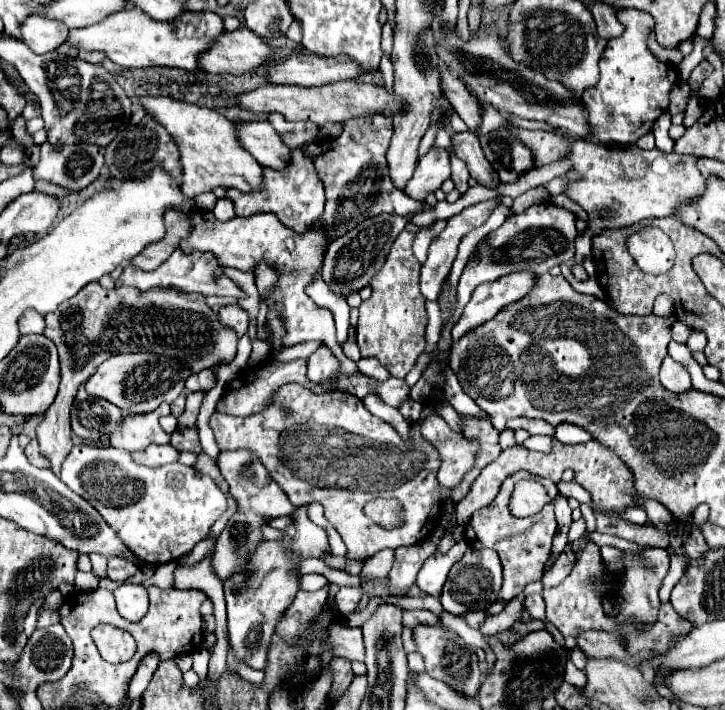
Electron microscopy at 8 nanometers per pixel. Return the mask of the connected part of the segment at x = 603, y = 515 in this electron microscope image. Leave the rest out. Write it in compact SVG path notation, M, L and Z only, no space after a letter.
M553 439L553 449L549 453L541 453L541 451L531 451L523 445L515 445L515 447L509 447L509 449L503 449L499 459L489 463L481 475L473 481L471 489L469 489L469 495L465 495L465 499L459 503L457 507L457 521L459 525L467 525L471 515L489 505L501 483L505 481L505 477L517 473L517 471L529 471L533 473L535 477L547 477L554 483L558 483L561 480L562 473L567 469L573 469L575 471L575 481L587 489L591 493L591 503L593 503L593 509L595 509L595 519L597 532L602 534L608 534L612 536L621 537L621 539L627 539L627 541L633 541L633 543L639 543L639 545L647 545L647 547L672 547L673 549L679 549L682 547L682 535L684 533L684 525L687 527L693 525L693 517L687 517L687 519L677 519L677 523L674 522L674 528L672 532L659 531L655 525L635 525L635 523L629 523L621 517L623 509L629 509L629 507L637 507L637 503L643 499L641 495L637 495L635 491L635 483L633 483L633 471L629 471L629 465L625 465L625 461L615 453L611 451L609 447L597 443L597 441L589 441L585 445L563 445L563 443L557 443L557 439Z

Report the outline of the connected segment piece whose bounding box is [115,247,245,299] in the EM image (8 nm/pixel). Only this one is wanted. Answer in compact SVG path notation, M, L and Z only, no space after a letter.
M179 247L177 251L173 251L173 255L155 271L141 271L137 267L125 267L121 277L115 281L117 287L121 285L129 285L129 287L137 287L139 291L149 291L151 287L175 287L179 291L187 291L187 293L201 293L201 295L233 295L233 297L245 297L241 293L241 289L223 273L223 267L217 265L215 257L211 253L191 253L185 255Z

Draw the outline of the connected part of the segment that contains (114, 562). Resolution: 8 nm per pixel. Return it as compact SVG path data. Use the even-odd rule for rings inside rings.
M111 557L109 559L109 567L107 567L107 577L111 581L117 581L117 583L125 583L127 579L131 579L135 573L139 571L139 567L131 561L123 561L119 557Z

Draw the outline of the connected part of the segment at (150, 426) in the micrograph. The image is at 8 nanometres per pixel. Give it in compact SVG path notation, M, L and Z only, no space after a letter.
M163 403L157 409L143 415L125 415L123 429L111 433L111 445L125 451L143 451L151 443L170 443L171 435L159 427L159 417L171 414L170 405Z

